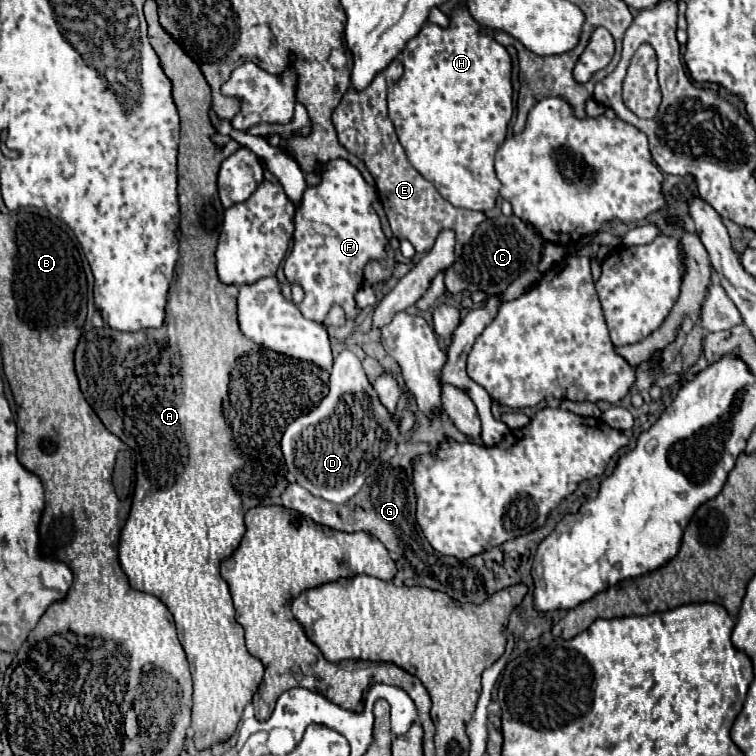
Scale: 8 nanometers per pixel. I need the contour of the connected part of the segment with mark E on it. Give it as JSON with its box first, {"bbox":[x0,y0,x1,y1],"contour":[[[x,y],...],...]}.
{"bbox":[333,59,485,257],"contour":[[[395,59],[383,71],[383,75],[377,75],[361,93],[357,89],[349,87],[347,93],[343,95],[341,103],[333,111],[333,125],[335,125],[335,131],[337,131],[337,139],[349,153],[357,155],[367,165],[367,169],[371,171],[375,185],[377,185],[379,199],[385,207],[385,215],[391,223],[391,231],[395,233],[397,239],[407,239],[415,247],[415,251],[419,255],[423,255],[433,247],[437,233],[441,229],[449,227],[449,229],[455,229],[455,233],[457,233],[455,253],[459,257],[461,247],[471,239],[473,231],[485,219],[485,215],[479,213],[479,211],[453,207],[407,161],[405,151],[403,151],[403,147],[401,147],[401,143],[395,135],[393,123],[387,117],[388,85],[395,83],[401,75],[403,75],[403,65],[401,65],[399,59]]]}

